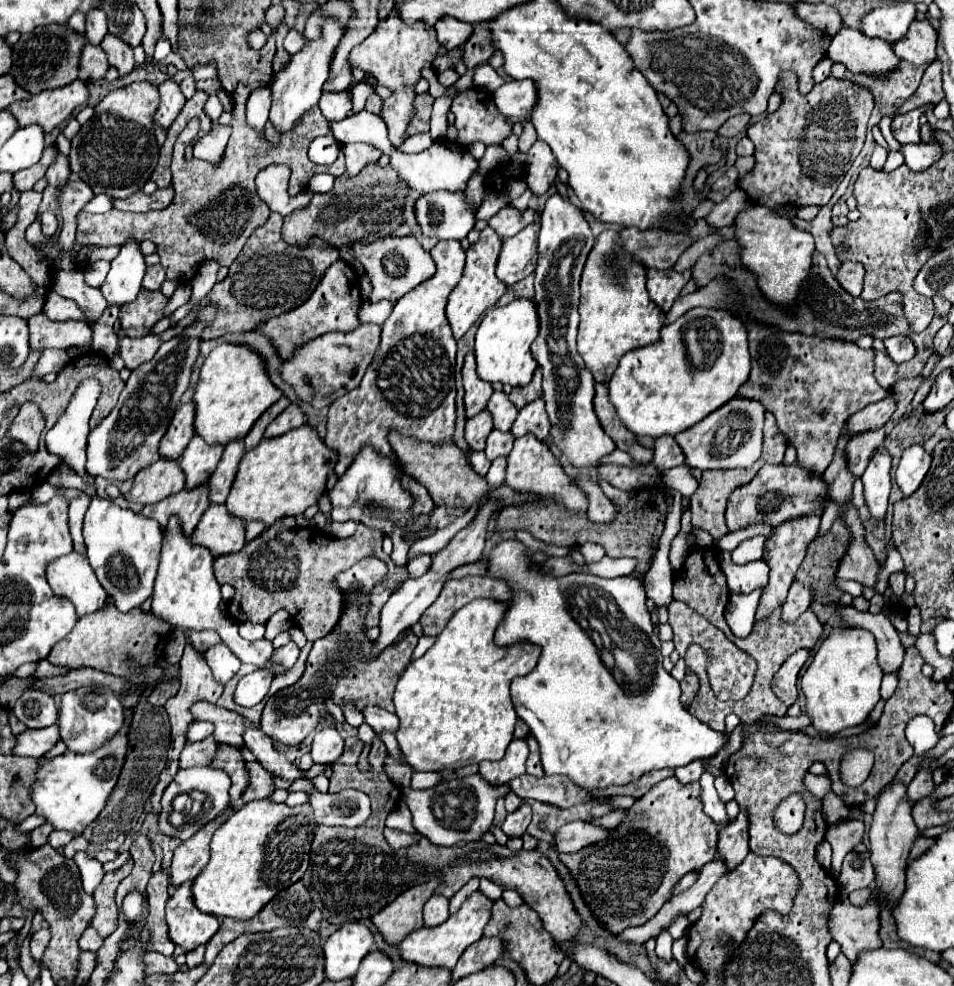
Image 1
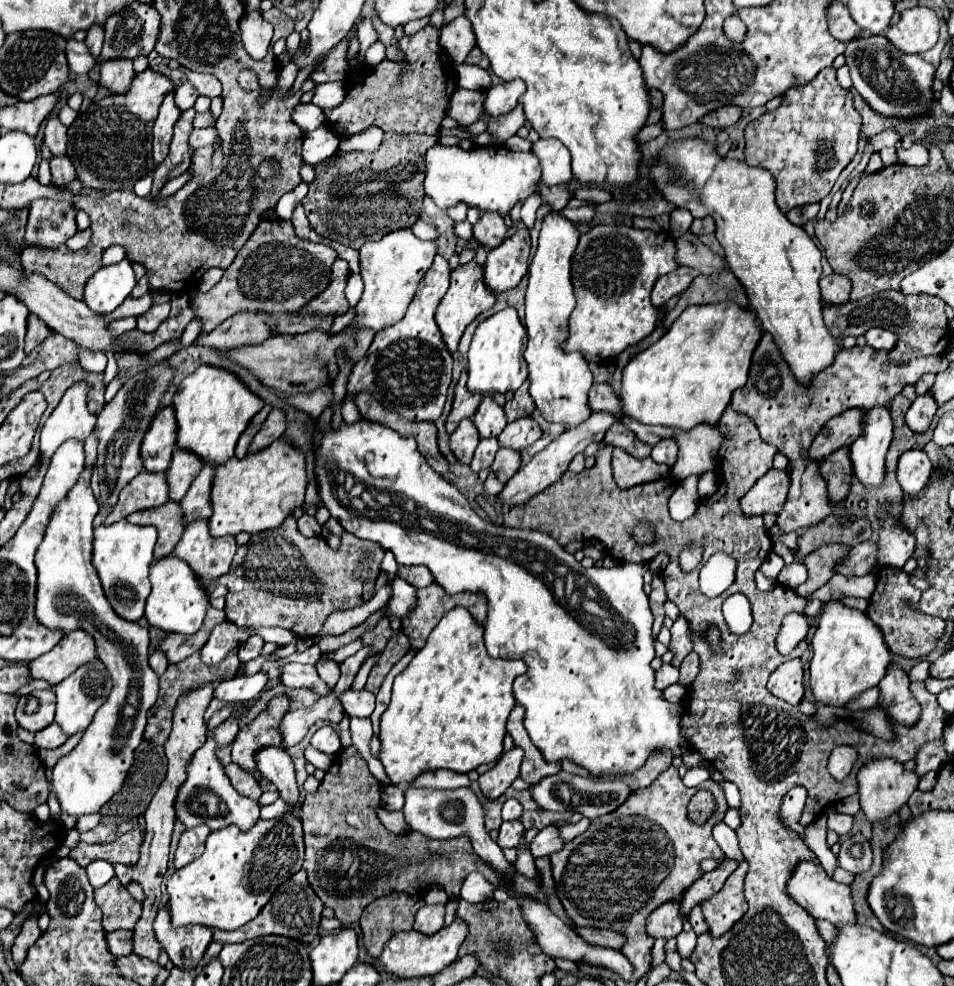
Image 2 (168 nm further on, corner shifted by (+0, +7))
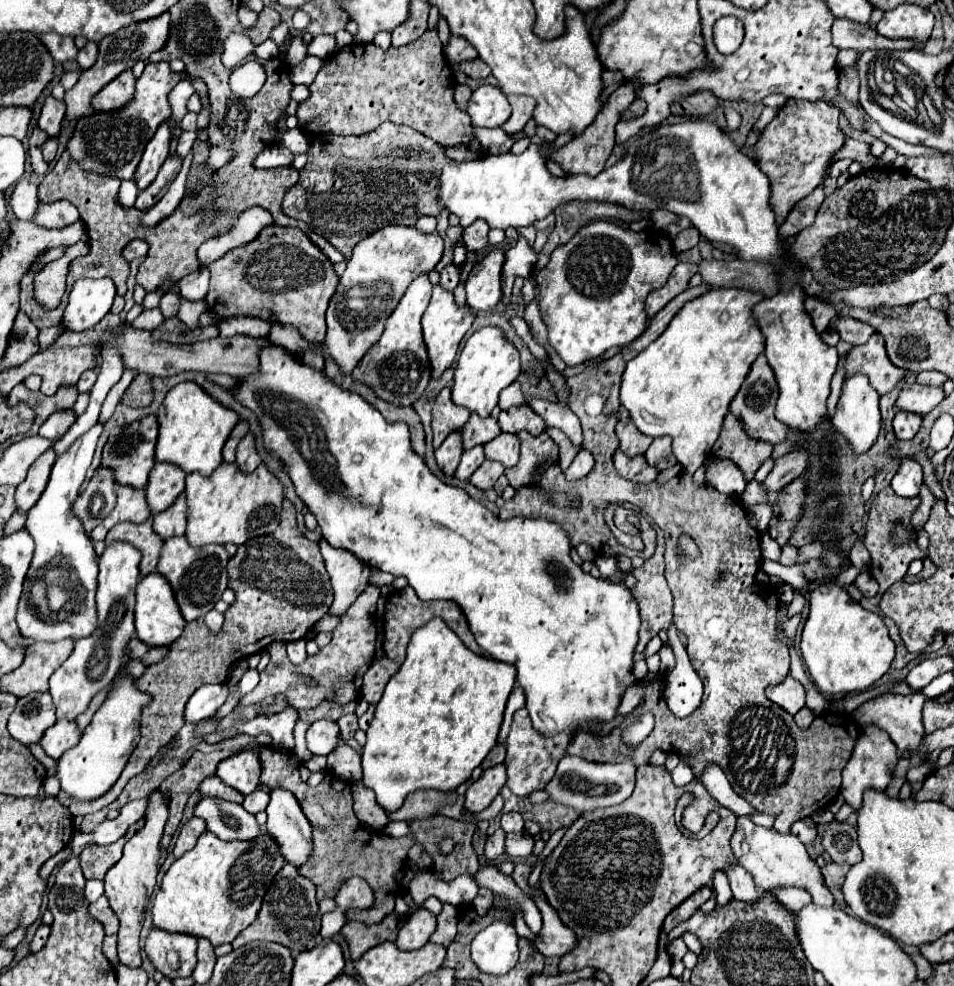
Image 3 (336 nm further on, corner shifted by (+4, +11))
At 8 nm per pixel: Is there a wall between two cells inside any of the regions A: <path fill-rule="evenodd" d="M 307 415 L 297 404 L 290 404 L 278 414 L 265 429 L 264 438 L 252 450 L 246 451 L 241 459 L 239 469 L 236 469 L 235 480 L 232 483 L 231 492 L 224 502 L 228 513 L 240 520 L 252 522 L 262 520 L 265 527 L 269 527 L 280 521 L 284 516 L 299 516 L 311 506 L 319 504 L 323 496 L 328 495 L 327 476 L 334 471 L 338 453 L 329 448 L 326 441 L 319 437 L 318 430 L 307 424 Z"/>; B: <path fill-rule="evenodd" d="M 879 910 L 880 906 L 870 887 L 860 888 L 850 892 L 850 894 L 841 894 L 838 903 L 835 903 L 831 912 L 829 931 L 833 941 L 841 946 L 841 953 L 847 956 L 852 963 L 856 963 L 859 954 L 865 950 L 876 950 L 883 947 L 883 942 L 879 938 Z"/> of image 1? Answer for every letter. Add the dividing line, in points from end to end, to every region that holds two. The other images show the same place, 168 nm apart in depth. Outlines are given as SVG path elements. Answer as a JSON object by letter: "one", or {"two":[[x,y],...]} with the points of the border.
{"A":{"two":[[306,423],[289,429],[281,435],[264,437]]},"B":{"two":[[872,893],[859,906],[852,904],[847,899],[847,895]]}}

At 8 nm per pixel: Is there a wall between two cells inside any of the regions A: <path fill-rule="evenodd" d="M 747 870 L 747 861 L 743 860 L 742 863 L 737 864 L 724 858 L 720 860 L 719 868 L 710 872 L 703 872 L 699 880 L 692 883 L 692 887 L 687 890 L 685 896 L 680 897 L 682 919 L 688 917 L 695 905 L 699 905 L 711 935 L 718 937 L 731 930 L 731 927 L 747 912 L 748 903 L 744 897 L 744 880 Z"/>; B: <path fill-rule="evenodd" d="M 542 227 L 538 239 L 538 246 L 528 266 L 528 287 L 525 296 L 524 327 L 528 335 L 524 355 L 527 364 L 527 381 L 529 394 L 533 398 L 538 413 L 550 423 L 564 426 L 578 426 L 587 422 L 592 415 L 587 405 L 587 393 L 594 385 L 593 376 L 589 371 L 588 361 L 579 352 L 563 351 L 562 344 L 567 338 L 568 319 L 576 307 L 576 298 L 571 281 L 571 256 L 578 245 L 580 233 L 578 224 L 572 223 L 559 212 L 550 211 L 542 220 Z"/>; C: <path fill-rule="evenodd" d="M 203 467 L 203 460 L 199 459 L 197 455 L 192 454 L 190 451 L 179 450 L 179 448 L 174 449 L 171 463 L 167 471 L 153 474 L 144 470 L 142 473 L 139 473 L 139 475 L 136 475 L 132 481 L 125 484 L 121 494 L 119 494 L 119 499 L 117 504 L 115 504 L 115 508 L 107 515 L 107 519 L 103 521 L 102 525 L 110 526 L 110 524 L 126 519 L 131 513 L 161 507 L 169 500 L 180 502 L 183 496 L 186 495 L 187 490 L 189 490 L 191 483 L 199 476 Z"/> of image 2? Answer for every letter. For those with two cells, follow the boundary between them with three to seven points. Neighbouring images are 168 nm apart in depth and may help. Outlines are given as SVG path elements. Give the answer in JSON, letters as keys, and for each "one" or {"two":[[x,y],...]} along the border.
{"A":{"two":[[737,864],[724,881],[722,887],[700,905]]},"B":"one","C":{"two":[[165,472],[167,486],[169,499]]}}

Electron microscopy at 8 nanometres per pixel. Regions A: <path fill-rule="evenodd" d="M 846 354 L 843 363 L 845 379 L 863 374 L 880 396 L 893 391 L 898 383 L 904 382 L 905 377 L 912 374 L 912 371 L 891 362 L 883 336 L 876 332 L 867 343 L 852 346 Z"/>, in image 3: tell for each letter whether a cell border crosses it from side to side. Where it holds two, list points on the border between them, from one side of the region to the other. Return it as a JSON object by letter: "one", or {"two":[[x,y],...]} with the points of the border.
{"A":"one"}

